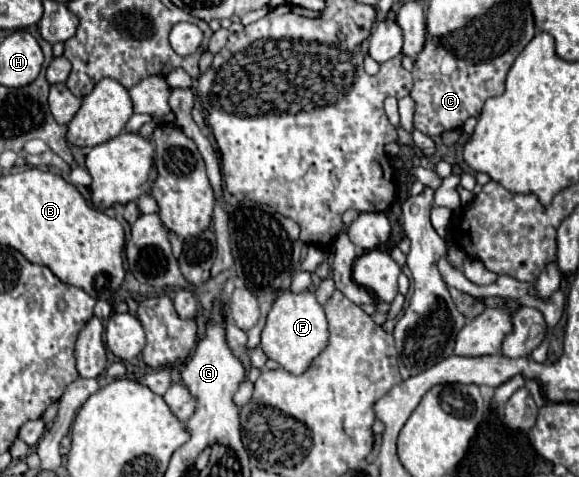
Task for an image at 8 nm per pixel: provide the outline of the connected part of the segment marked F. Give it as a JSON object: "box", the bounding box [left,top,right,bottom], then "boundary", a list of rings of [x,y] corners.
{"box":[261,291,329,375],"boundary":[[[285,291],[271,307],[267,315],[267,325],[261,333],[261,349],[265,355],[273,361],[277,361],[285,371],[293,375],[305,373],[315,357],[327,347],[329,331],[327,331],[327,319],[323,313],[323,307],[317,303],[313,291],[305,293],[291,293]]]}

